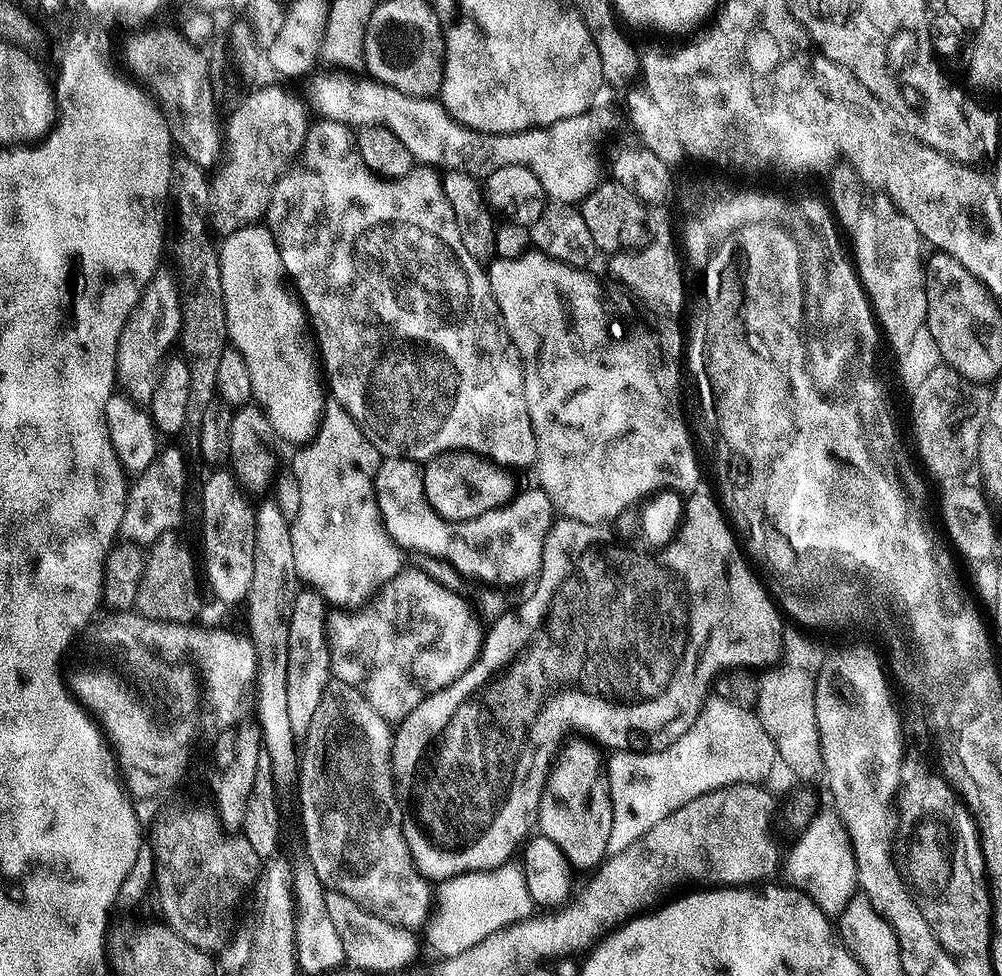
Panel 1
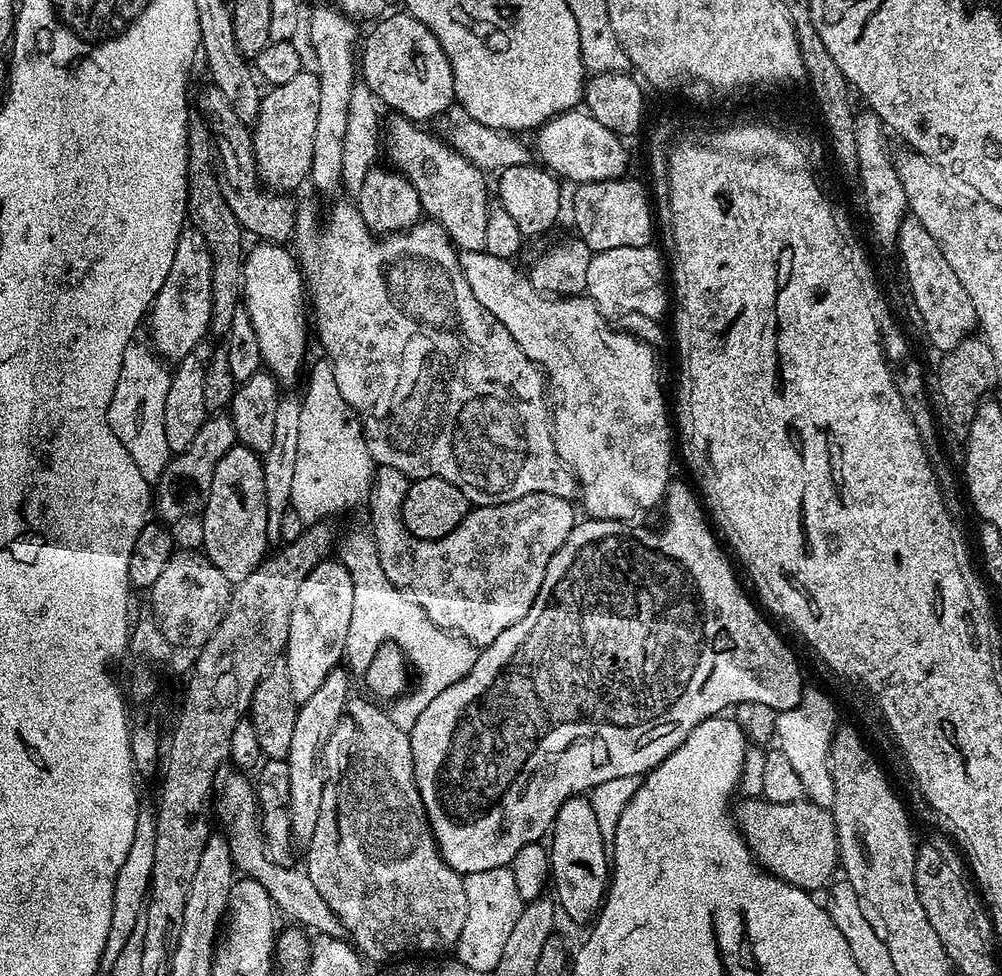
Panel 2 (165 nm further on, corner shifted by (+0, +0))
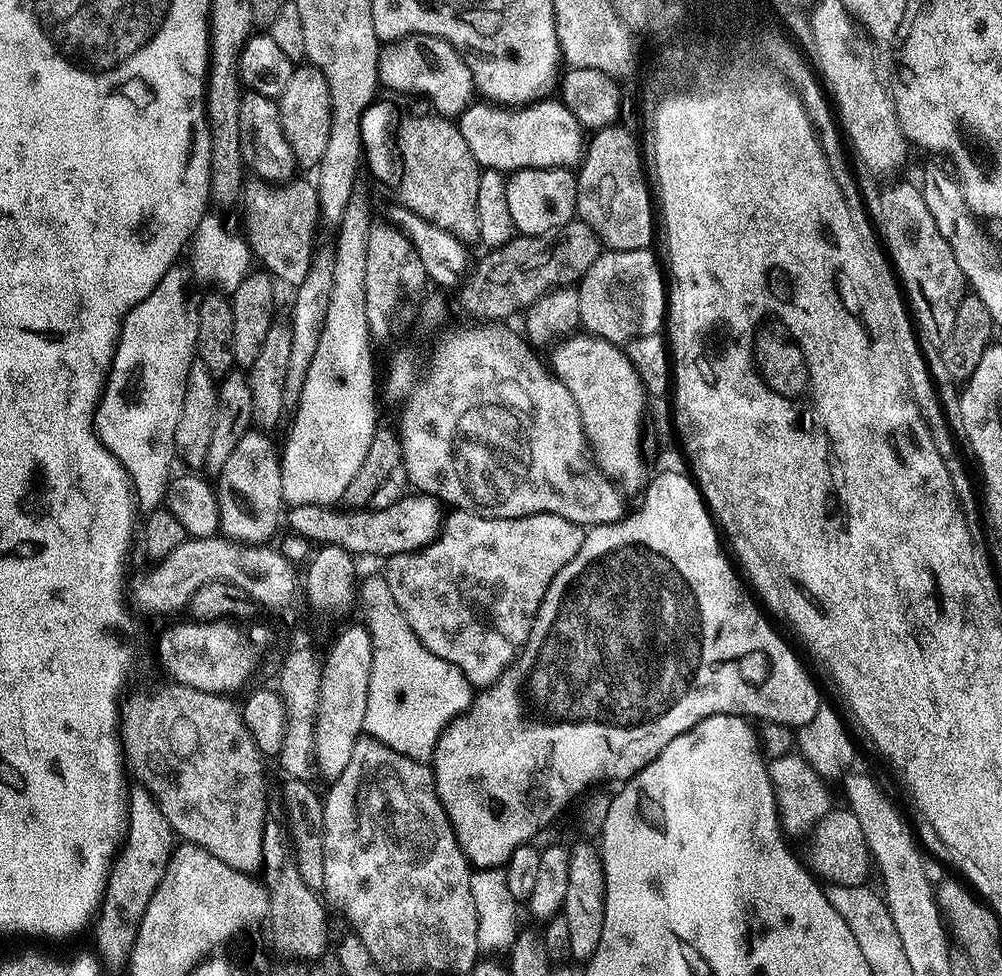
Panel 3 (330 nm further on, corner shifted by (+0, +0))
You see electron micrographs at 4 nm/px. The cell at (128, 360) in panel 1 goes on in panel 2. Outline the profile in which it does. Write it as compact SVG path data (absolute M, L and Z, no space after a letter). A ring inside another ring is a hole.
M188 226L176 240L176 249L172 252L172 261L167 261L160 289L154 298L151 309L146 317L146 328L152 335L150 347L157 356L168 362L179 362L182 358L193 355L197 351L196 343L210 332L212 323L212 259L208 253L206 242L197 228Z

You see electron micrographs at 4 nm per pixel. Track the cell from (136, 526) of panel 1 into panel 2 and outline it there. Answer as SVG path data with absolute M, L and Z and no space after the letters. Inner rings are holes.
M212 414L205 419L202 430L198 430L198 438L194 438L192 443L185 452L177 452L169 459L166 470L161 474L158 481L158 487L154 492L154 508L158 513L159 519L173 533L179 534L188 528L188 524L197 523L198 517L204 511L204 503L210 498L210 482L214 482L214 466L218 466L218 462L222 462L222 454L226 454L232 448L237 447L236 431L232 425L232 417L228 414Z

